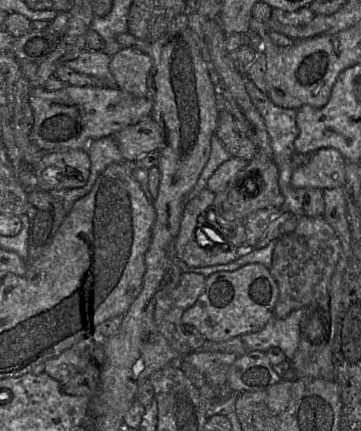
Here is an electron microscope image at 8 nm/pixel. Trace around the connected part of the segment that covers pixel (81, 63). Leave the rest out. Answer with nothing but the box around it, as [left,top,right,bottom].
[62,50,118,89]

